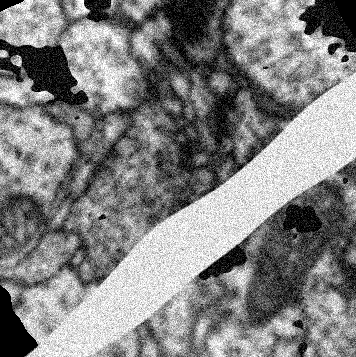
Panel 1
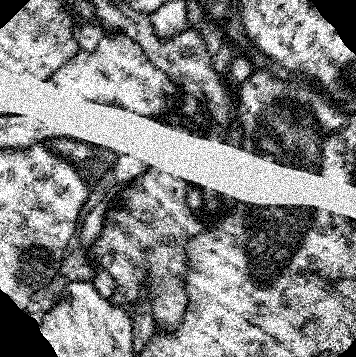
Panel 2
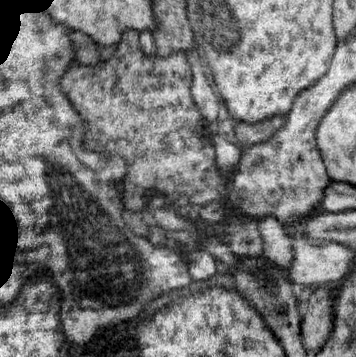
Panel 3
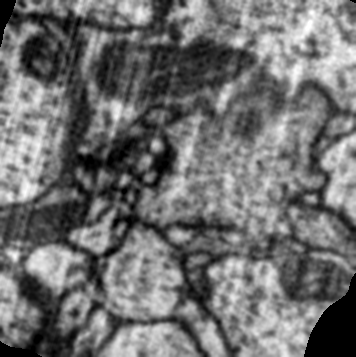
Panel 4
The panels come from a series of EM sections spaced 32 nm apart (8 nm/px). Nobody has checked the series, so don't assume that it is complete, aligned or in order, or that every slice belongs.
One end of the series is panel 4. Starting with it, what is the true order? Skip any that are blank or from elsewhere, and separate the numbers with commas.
4, 1, 3, 2

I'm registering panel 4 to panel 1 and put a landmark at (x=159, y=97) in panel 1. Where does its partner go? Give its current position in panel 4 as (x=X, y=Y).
(x=129, y=210)

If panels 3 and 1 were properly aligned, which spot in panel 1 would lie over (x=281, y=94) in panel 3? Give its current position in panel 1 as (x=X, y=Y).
(x=30, y=121)

